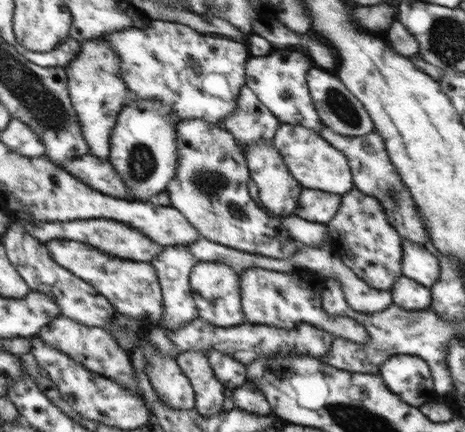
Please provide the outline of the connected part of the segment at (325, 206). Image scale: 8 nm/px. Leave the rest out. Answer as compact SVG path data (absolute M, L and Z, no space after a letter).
M304 188L297 197L296 214L302 219L327 224L342 205L340 195Z

